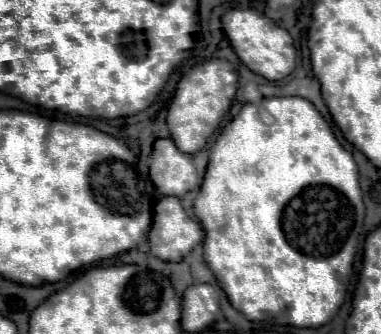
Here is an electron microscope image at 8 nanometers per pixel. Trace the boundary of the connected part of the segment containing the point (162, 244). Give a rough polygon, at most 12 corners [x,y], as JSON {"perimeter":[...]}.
{"perimeter":[[161,197],[149,231],[151,255],[183,261],[203,227],[177,197]]}

